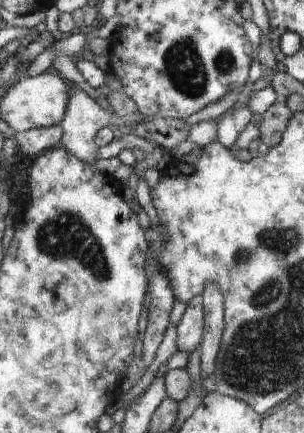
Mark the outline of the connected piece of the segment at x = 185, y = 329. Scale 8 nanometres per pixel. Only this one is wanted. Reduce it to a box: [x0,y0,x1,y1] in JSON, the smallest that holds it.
[177,296,204,354]

